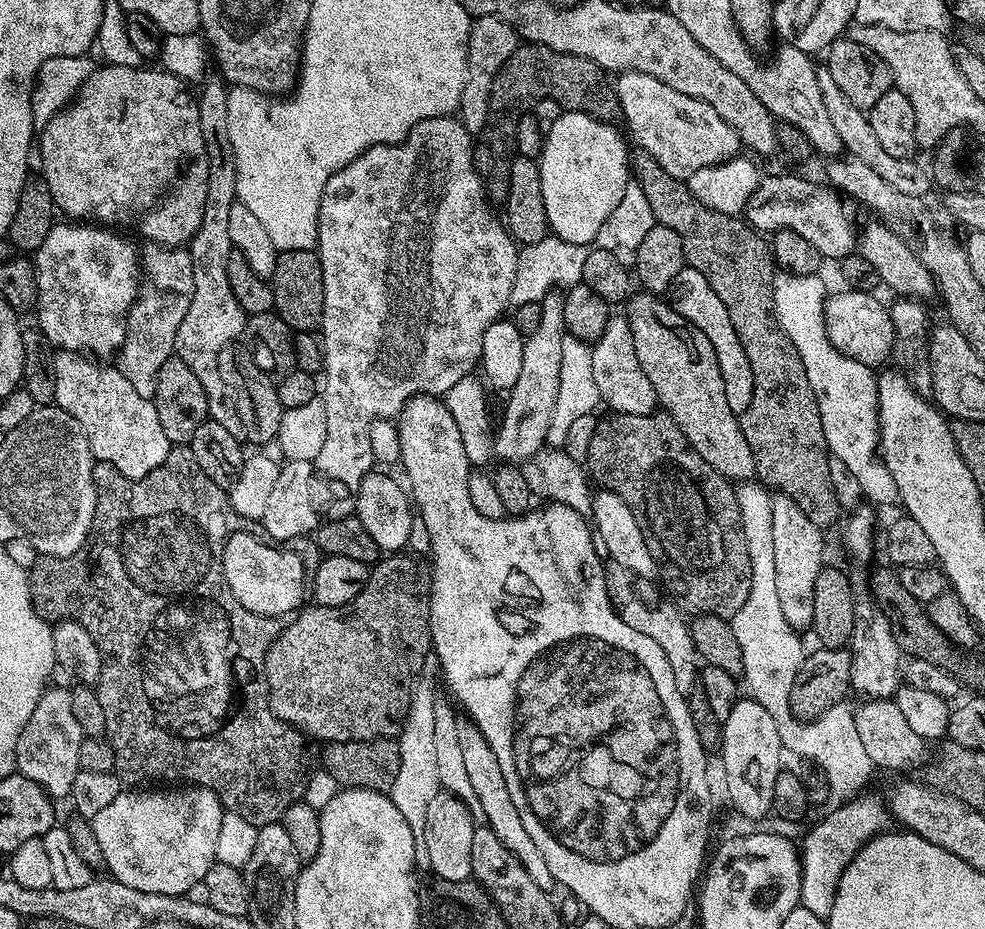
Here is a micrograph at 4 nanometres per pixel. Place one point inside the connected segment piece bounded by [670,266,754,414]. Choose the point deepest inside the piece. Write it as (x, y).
(690, 294)

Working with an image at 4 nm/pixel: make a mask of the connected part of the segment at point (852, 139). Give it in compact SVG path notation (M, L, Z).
M826 66L817 67L818 90L822 90L822 102L826 105L826 111L830 114L830 122L834 125L840 138L840 147L847 155L858 158L858 162L866 162L874 174L881 176L889 185L894 186L902 194L911 196L927 197L927 192L934 188L934 181L929 169L919 164L916 158L893 158L891 154L886 154L884 147L878 143L878 138L874 138L874 130L870 130L870 122L865 109L854 106L846 94L842 94L842 89L834 82L830 70Z

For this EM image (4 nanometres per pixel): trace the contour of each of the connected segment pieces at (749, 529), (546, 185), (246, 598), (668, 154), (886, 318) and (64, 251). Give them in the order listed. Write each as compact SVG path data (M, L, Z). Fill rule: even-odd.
M744 482L736 488L746 546L750 550L752 581L746 606L731 617L734 638L742 646L743 683L748 683L747 695L756 700L774 718L785 753L793 752L800 760L817 764L828 779L828 812L838 810L848 800L865 791L874 765L862 747L858 730L854 726L853 709L847 703L830 706L813 720L802 720L792 711L792 687L800 667L804 665L806 647L800 641L801 633L786 622L774 583L774 538L770 538L770 506L772 496L767 487L756 482Z
M564 110L544 137L544 148L538 157L542 174L542 202L546 202L546 218L551 235L566 243L590 244L598 230L608 223L610 214L614 214L618 201L630 183L630 144L620 137L618 129L612 127L616 126L596 120L585 112Z
M230 535L223 558L226 580L240 604L258 615L282 618L291 615L306 594L306 573L301 558L287 548L278 550L267 541L254 536Z
M641 72L619 73L614 87L622 120L632 131L634 144L636 139L635 147L653 156L666 174L687 181L698 170L730 160L741 151L738 134L705 100L678 94L666 82Z
M843 290L827 297L824 302L824 325L830 342L842 354L862 362L868 368L876 370L883 360L892 355L894 346L894 322L892 313L875 300L872 292Z
M64 222L68 224L53 223L51 230L46 236L46 240L42 242L42 246L34 253L34 263L36 265L36 306L34 315L36 315L35 323L41 332L44 333L48 343L57 349L66 352L78 352L87 354L92 358L108 358L104 356L115 357L119 353L120 347L124 345L124 333L126 331L126 321L128 311L132 309L132 305L136 303L142 292L142 256L136 248L128 240L123 240L120 236L115 236L115 231L109 230L104 226L89 226L84 222Z

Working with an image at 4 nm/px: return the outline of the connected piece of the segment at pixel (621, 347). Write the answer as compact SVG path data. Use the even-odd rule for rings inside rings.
M609 315L606 330L602 330L602 338L591 345L593 358L594 381L597 383L601 401L613 412L622 414L650 414L657 411L654 386L650 386L650 378L642 374L642 366L638 366L638 354L634 354L634 334L630 334L630 322L627 315Z

